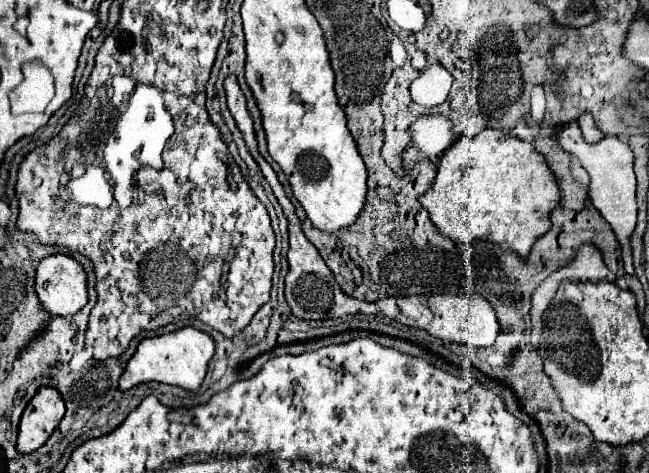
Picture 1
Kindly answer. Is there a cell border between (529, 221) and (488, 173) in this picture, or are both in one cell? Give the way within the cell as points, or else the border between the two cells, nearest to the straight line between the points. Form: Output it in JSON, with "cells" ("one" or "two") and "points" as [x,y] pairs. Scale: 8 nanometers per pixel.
{"cells":"one","points":[[519,207]]}

